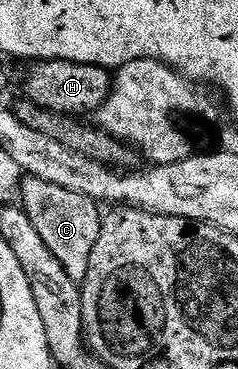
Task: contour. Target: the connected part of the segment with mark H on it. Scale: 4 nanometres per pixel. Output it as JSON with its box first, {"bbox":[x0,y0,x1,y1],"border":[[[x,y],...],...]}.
{"bbox":[23,59,113,117],"border":[[[39,59],[27,73],[27,82],[23,89],[26,100],[32,101],[45,111],[57,111],[61,115],[79,117],[93,115],[109,99],[113,73],[100,65],[77,63],[76,61],[61,61],[58,59]]]}

